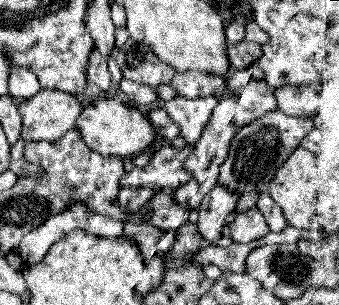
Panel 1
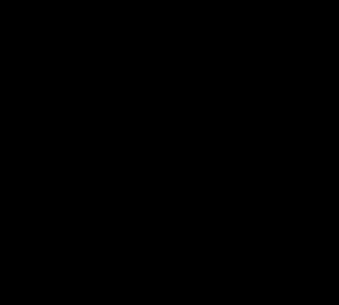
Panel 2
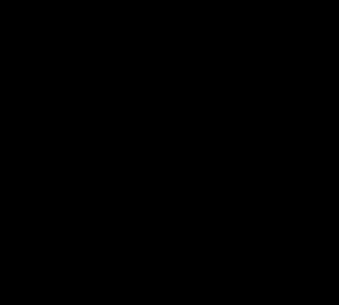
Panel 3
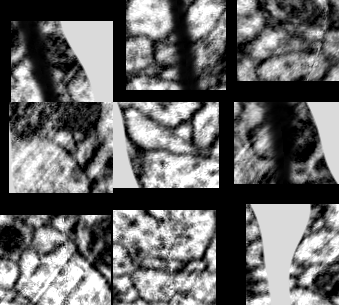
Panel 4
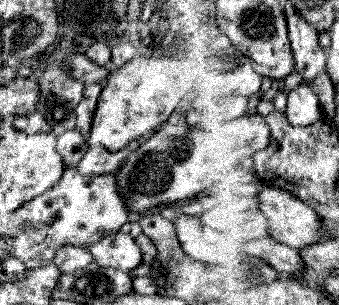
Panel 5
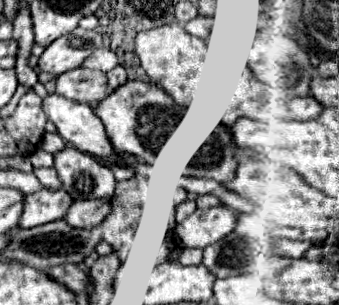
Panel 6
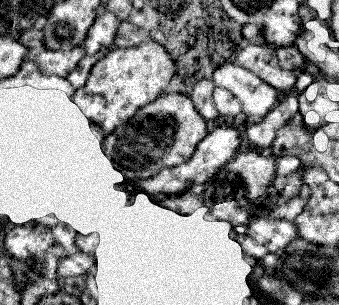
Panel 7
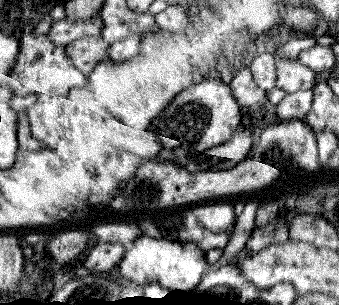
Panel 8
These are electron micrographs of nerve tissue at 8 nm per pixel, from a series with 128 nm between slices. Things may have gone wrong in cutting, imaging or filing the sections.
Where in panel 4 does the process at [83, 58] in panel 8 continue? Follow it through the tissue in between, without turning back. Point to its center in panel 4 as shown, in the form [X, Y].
[44, 238]

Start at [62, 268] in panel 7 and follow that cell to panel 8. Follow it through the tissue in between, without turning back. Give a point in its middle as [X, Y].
[102, 258]

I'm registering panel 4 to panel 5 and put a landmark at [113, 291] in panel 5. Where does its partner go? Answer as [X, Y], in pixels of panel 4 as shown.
[304, 292]

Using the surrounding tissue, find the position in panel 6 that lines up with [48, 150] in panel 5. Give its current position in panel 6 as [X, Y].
[295, 140]

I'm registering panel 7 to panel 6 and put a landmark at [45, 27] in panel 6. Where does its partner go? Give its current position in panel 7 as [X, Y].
[282, 42]

